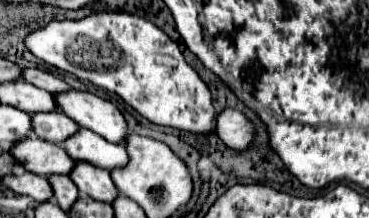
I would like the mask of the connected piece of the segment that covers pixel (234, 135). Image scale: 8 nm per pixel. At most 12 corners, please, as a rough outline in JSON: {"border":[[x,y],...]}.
{"border":[[224,108],[216,134],[230,150],[254,146],[256,126],[244,112]]}

